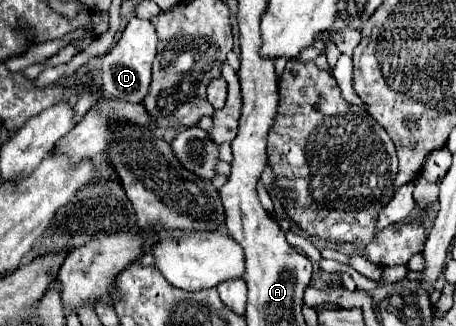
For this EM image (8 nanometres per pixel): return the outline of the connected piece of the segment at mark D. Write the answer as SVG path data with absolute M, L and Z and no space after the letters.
M132 18L126 30L122 32L118 44L102 60L102 96L106 96L108 100L124 100L132 104L142 102L150 86L150 76L152 76L150 68L156 56L156 42L158 36L152 22Z

